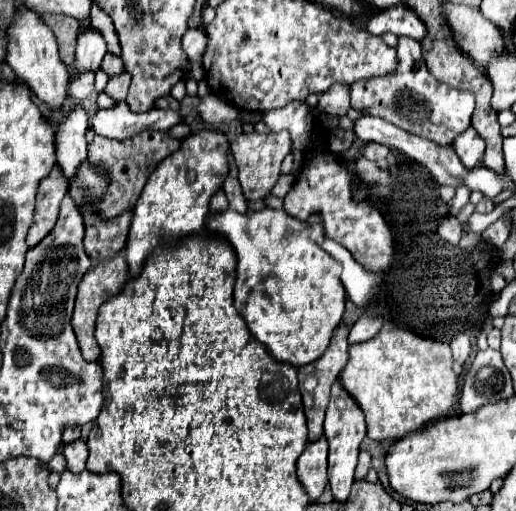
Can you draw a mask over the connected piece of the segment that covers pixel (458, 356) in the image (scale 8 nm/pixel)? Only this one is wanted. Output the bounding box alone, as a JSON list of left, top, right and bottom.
[451,333,473,363]

